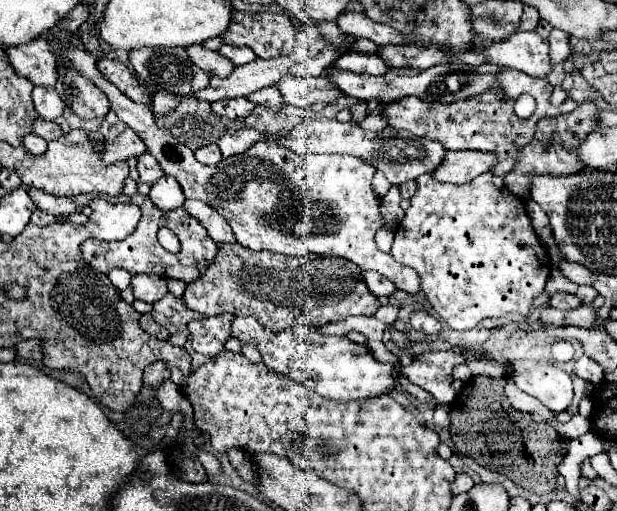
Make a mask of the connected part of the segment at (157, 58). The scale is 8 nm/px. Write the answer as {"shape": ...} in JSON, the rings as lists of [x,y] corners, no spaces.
{"shape":[[[138,48],[138,50],[130,50],[130,64],[132,64],[134,74],[138,76],[138,80],[142,84],[154,86],[156,90],[162,90],[162,92],[188,96],[188,94],[194,94],[198,90],[204,90],[210,82],[210,74],[206,74],[204,70],[194,66],[194,62],[190,62],[184,48],[162,48],[162,50]]]}

